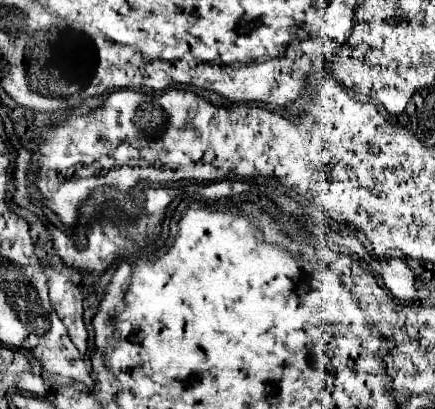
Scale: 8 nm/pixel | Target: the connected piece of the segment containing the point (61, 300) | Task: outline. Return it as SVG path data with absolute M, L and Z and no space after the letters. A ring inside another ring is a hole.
M45 268L47 276L47 288L49 288L49 300L57 316L63 320L63 324L69 330L71 342L77 346L81 354L87 354L89 350L89 334L83 324L83 294L77 286L71 284L71 280L57 272L55 268Z

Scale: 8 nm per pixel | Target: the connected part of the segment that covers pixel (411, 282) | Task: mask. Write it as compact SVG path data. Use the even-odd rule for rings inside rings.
M401 258L379 260L379 266L381 266L381 270L377 270L377 272L383 278L385 286L389 288L389 292L405 304L413 302L413 298L415 298L415 274L405 264L405 260L401 260Z

